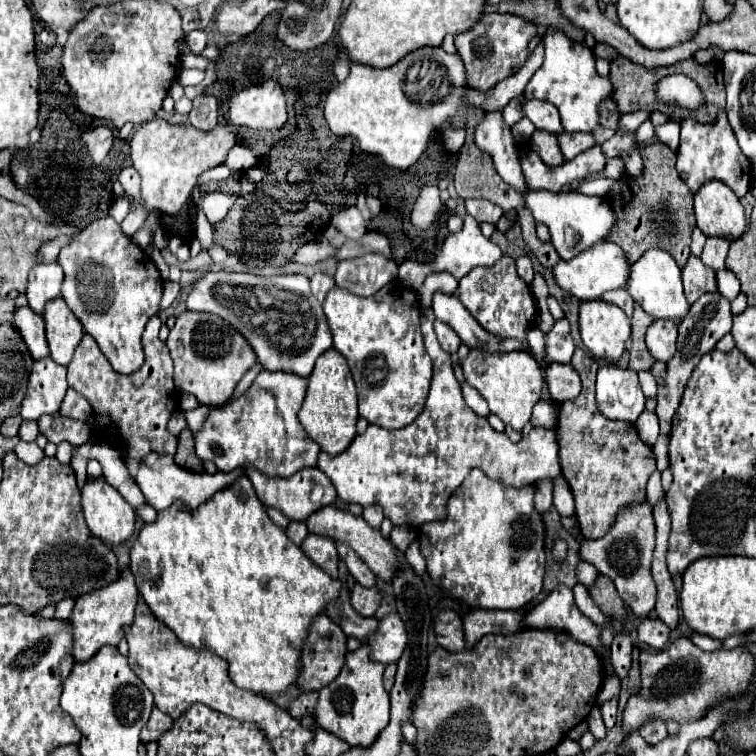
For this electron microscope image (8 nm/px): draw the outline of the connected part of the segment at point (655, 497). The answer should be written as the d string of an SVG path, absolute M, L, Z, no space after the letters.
M655 471L649 477L649 483L647 483L647 501L649 501L651 507L657 507L661 499L665 499L665 491L663 491L663 485L661 485L661 473Z

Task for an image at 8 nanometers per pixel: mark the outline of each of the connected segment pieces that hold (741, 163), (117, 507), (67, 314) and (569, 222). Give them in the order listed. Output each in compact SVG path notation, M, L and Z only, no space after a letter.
M721 115L721 119L717 119L715 125L703 125L691 119L685 119L685 123L681 123L681 145L677 149L677 171L693 193L697 193L705 183L717 179L717 181L723 181L727 187L731 187L731 191L739 199L745 197L745 193L749 191L749 183L753 177L753 167L749 159L745 159L745 155L741 153L737 137L733 135L727 123L727 115Z
M103 477L83 487L81 507L91 533L109 547L125 543L135 533L135 509Z
M53 299L53 303L49 303L49 307L43 311L43 319L51 359L59 365L69 365L77 345L85 335L83 325L63 299Z
M527 191L523 193L523 209L533 215L535 223L547 225L551 233L551 243L563 261L569 261L579 253L587 251L589 247L607 241L611 229L617 223L617 217L607 199L583 195L579 191L569 191L569 193Z

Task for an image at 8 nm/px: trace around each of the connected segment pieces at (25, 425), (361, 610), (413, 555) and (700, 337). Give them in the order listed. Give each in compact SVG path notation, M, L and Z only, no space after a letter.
M23 421L23 423L21 423L21 429L19 429L21 441L31 443L31 441L35 441L37 435L39 435L39 425L37 425L37 423L33 423L33 421Z
M355 583L353 591L351 591L351 605L359 615L373 617L379 607L379 601L381 601L379 589L375 589L375 587L367 589L367 587L361 587L359 583Z
M417 540L411 544L404 556L411 569L418 576L422 576L426 570L426 561L419 549L419 542Z
M719 291L715 293L705 293L701 299L697 299L691 305L689 315L681 321L679 325L679 339L677 339L677 355L673 357L673 361L667 363L667 375L665 375L665 383L659 383L659 393L657 393L657 417L661 423L661 435L657 439L657 443L653 445L653 453L655 453L655 463L657 469L663 471L669 463L667 459L667 439L669 439L669 431L671 431L671 419L675 415L675 409L679 405L679 397L681 391L693 371L693 367L697 365L697 359L701 359L699 355L703 355L705 351L713 351L715 343L729 333L729 323L731 323L731 303L727 297L723 297Z

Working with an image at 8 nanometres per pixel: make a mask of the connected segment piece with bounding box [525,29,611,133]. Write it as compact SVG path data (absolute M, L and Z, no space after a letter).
M547 29L545 61L527 83L525 95L553 103L559 109L565 133L593 131L601 125L601 103L611 95L611 81L595 71L595 57L589 47L569 39L559 29Z

